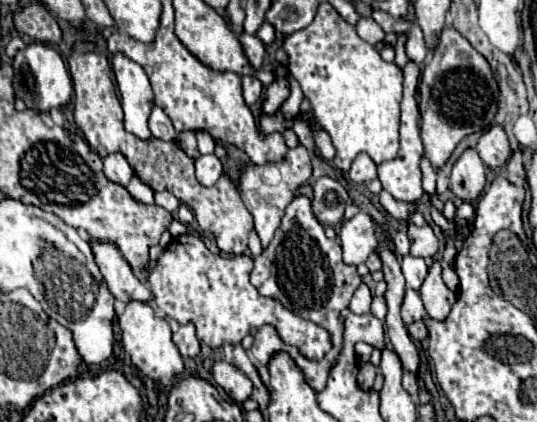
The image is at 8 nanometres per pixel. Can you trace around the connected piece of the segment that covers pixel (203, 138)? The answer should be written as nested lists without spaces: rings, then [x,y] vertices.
[[[198,131],[196,137],[198,137],[198,151],[200,151],[202,155],[214,153],[214,139],[212,139],[210,135],[206,135],[206,131]]]

